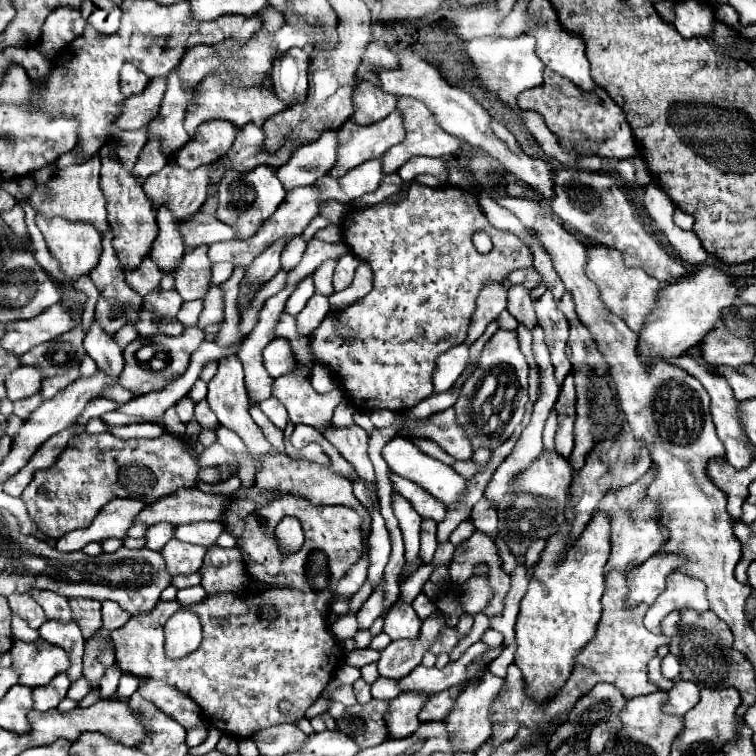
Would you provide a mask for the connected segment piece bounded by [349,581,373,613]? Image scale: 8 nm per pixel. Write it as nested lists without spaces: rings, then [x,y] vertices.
[[[365,581],[363,587],[361,587],[353,597],[351,597],[351,609],[349,609],[349,611],[351,611],[351,613],[359,611],[359,607],[365,603],[365,599],[371,595],[371,591],[373,591],[373,585],[371,585],[369,581]]]

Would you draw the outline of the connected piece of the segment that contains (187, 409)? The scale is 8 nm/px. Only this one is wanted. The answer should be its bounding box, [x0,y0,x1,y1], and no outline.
[177,397,195,423]

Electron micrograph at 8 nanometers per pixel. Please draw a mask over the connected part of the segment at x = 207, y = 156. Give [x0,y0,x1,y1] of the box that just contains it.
[193,120,237,161]

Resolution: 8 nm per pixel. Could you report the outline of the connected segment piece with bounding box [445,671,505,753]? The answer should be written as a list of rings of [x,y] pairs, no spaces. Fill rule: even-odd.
[[[485,671],[479,681],[471,681],[465,689],[459,691],[457,705],[455,705],[453,713],[449,713],[449,717],[445,719],[447,731],[449,731],[451,739],[455,741],[455,745],[459,747],[457,751],[469,751],[469,753],[473,753],[483,741],[487,741],[491,737],[491,731],[493,731],[491,705],[493,705],[495,697],[497,697],[497,693],[501,691],[503,685],[505,685],[505,679],[493,675],[491,671]]]

